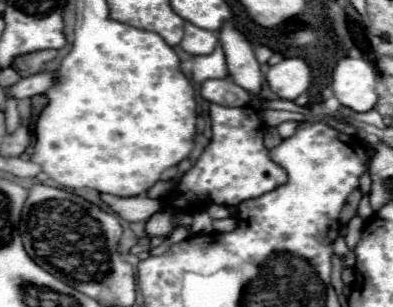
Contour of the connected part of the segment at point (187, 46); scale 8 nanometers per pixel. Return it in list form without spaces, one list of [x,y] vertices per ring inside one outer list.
[[[184,22],[184,38],[180,42],[182,50],[188,54],[210,54],[218,44],[218,34],[198,28],[192,22]]]

